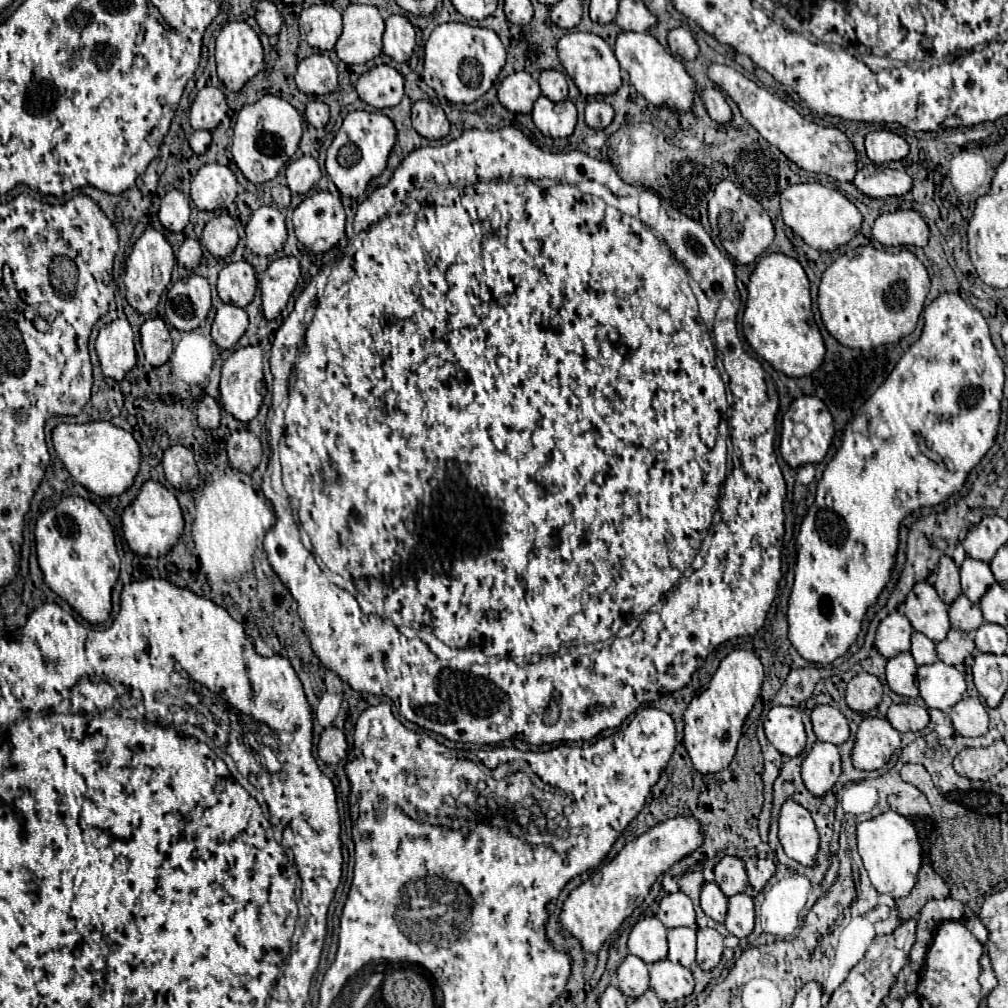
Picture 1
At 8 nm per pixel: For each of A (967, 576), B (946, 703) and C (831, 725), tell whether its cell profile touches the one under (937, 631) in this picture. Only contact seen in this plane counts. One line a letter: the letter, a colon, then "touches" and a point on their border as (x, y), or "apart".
A: apart
B: apart
C: apart

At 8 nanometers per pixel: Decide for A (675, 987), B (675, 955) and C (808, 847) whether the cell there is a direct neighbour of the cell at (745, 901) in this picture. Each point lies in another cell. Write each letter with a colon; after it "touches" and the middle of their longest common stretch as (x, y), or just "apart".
A: apart
B: apart
C: apart

